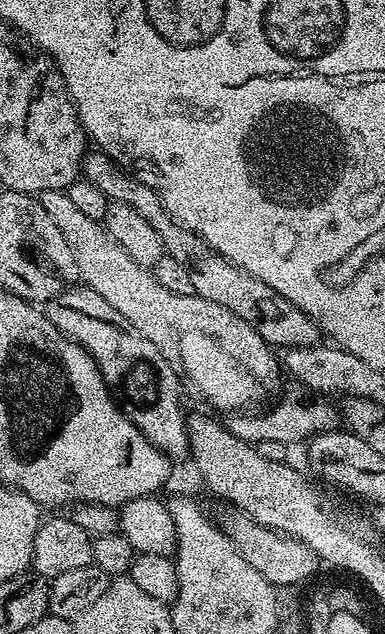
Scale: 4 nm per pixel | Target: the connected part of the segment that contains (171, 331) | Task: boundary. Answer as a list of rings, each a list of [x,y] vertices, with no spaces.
[[[46,190],[44,194],[38,195],[38,200],[41,208],[45,208],[45,212],[49,212],[49,216],[53,216],[53,224],[57,224],[57,228],[61,228],[66,242],[69,243],[69,248],[73,252],[73,260],[79,269],[79,278],[86,286],[93,288],[93,292],[105,296],[105,300],[109,300],[109,304],[113,304],[113,308],[117,308],[117,312],[121,312],[121,316],[125,316],[125,320],[129,320],[129,324],[133,324],[133,328],[137,328],[137,332],[141,332],[141,336],[145,336],[145,340],[149,340],[157,347],[157,352],[161,352],[161,356],[165,356],[165,360],[169,360],[172,364],[178,363],[179,338],[187,330],[201,330],[215,340],[237,365],[254,376],[263,388],[268,391],[278,388],[279,370],[281,374],[280,355],[276,353],[270,342],[265,341],[263,334],[252,322],[241,320],[241,316],[237,316],[237,312],[229,312],[229,308],[216,304],[214,300],[205,300],[200,294],[177,295],[176,292],[163,288],[148,267],[133,260],[133,256],[129,256],[129,252],[125,252],[125,248],[121,248],[121,244],[117,244],[117,240],[113,240],[113,236],[102,222],[89,220],[89,216],[83,215],[73,205],[73,200],[69,200],[66,192]]]

